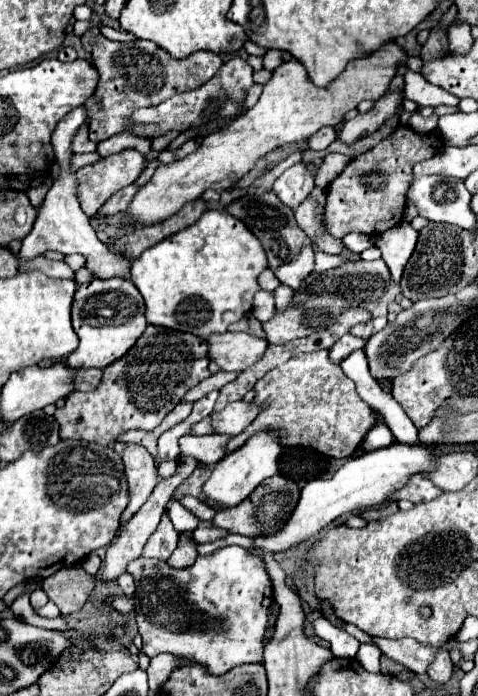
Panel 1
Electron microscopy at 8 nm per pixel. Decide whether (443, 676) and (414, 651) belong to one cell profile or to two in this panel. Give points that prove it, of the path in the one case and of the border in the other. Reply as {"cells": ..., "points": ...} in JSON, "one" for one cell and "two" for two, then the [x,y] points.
{"cells":"two","points":[[426,673],[428,666],[435,658],[435,655],[437,655],[439,649],[450,650]]}

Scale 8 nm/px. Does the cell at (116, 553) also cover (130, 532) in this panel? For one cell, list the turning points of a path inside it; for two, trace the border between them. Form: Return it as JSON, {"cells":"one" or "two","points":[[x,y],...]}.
{"cells":"one","points":[[122,543]]}

